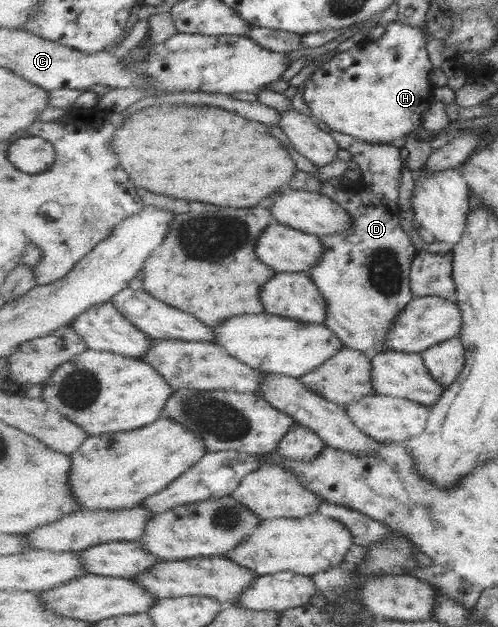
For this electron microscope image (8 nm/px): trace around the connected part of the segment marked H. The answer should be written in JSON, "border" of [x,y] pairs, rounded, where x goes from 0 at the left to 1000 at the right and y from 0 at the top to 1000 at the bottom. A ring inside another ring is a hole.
{"border":[[[801,33],[781,37],[757,65],[735,61],[697,81],[673,86],[649,100],[614,129],[608,158],[633,190],[651,195],[665,207],[689,211],[745,228],[797,228],[825,211],[845,204],[847,183],[876,163],[876,140],[863,131],[867,99],[855,80],[861,59],[847,43],[821,41]]]}

